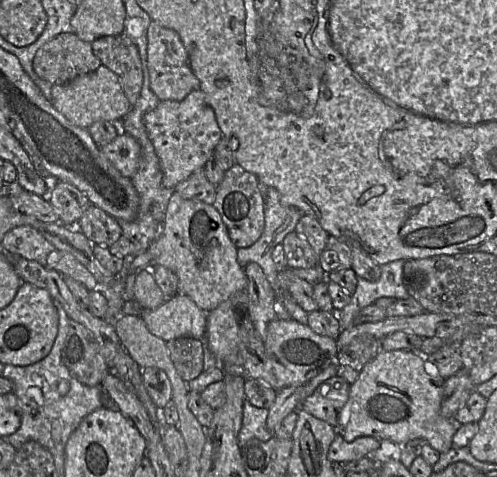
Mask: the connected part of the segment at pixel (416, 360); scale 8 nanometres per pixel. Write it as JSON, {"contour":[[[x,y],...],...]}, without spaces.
{"contour":[[[380,349],[376,357],[359,371],[357,380],[350,386],[349,399],[338,416],[339,434],[348,442],[361,436],[372,436],[381,444],[388,441],[405,445],[412,440],[424,440],[438,452],[448,452],[461,423],[454,417],[446,418],[441,413],[444,381],[420,351]]]}

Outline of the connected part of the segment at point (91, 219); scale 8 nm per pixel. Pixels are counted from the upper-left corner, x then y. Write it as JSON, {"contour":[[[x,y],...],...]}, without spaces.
{"contour":[[[90,205],[84,211],[77,228],[91,243],[107,247],[112,246],[122,236],[118,220],[95,205]]]}

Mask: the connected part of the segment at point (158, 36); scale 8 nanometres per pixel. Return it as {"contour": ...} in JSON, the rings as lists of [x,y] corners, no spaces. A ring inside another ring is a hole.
{"contour":[[[151,21],[147,31],[147,67],[150,89],[162,100],[183,100],[190,92],[199,89],[199,81],[190,66],[188,53],[178,33]]]}

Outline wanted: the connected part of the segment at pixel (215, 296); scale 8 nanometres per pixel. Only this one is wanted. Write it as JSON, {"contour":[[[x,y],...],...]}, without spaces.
{"contour":[[[175,192],[168,203],[158,238],[146,252],[133,259],[131,271],[138,274],[142,270],[151,270],[155,265],[165,266],[178,277],[178,293],[210,312],[235,294],[246,291],[247,277],[238,261],[237,250],[213,205],[184,199]]]}

